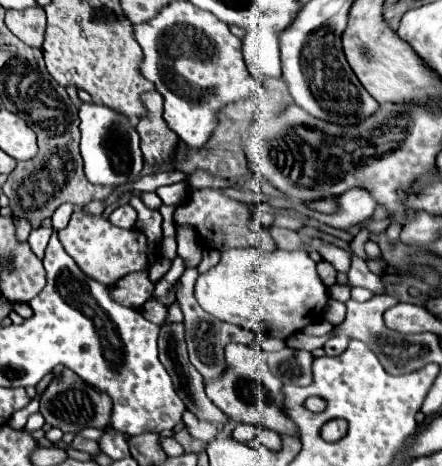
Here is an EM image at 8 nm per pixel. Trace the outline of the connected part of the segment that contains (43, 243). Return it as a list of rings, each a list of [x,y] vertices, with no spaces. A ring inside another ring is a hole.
[[[35,228],[35,230],[31,230],[29,246],[35,252],[35,256],[39,256],[41,260],[43,259],[45,248],[47,248],[47,242],[49,242],[51,234],[53,234],[51,228]]]

